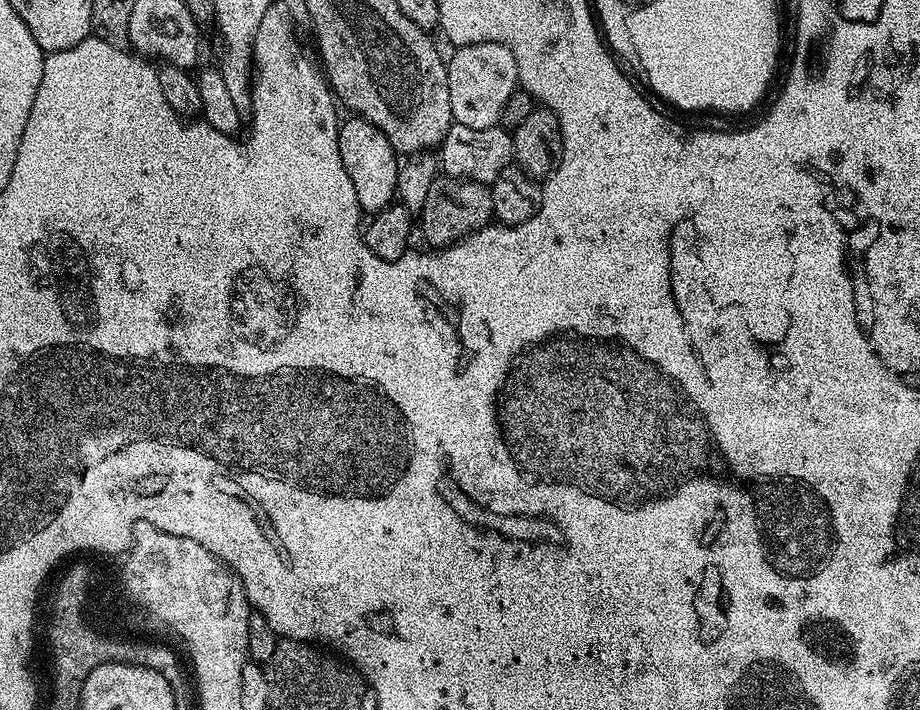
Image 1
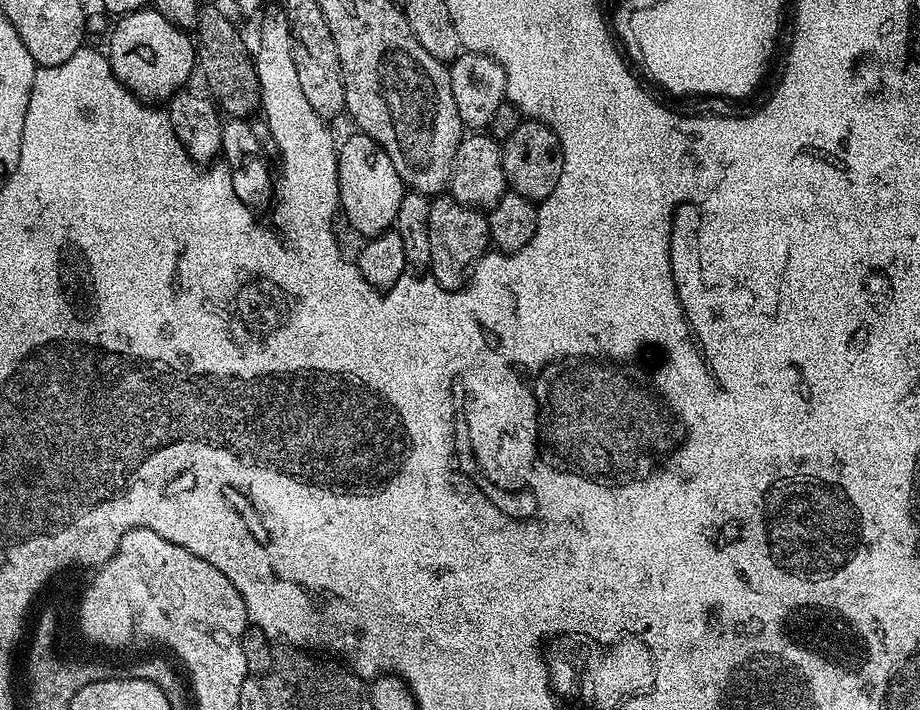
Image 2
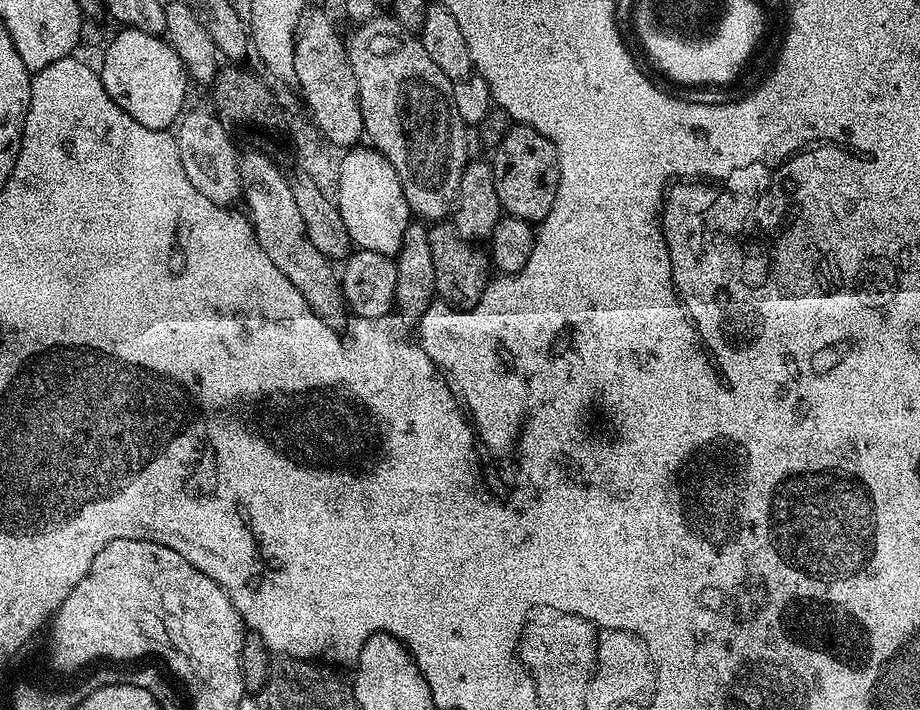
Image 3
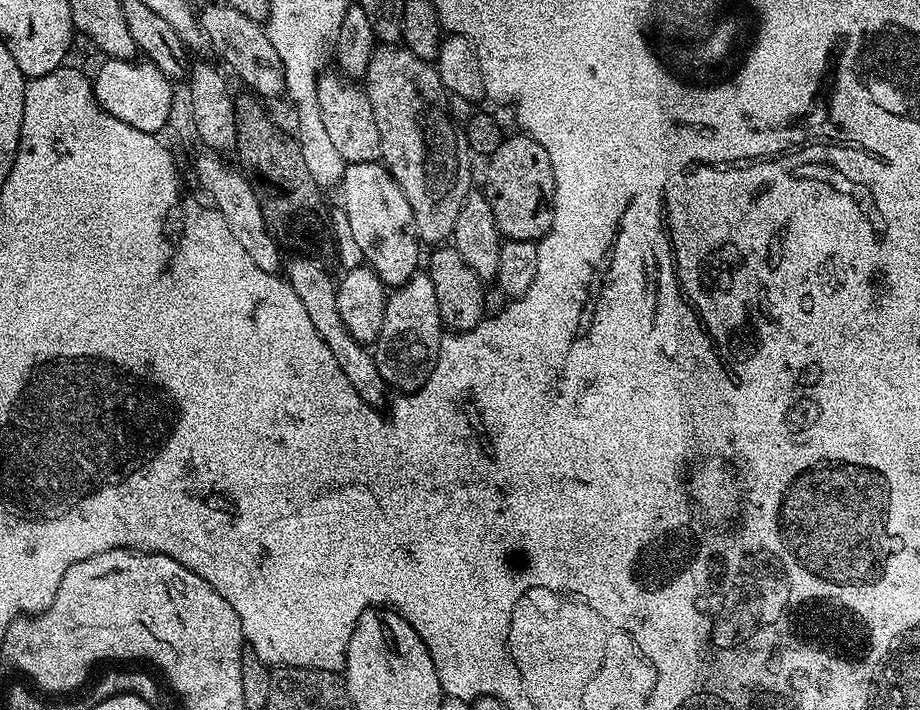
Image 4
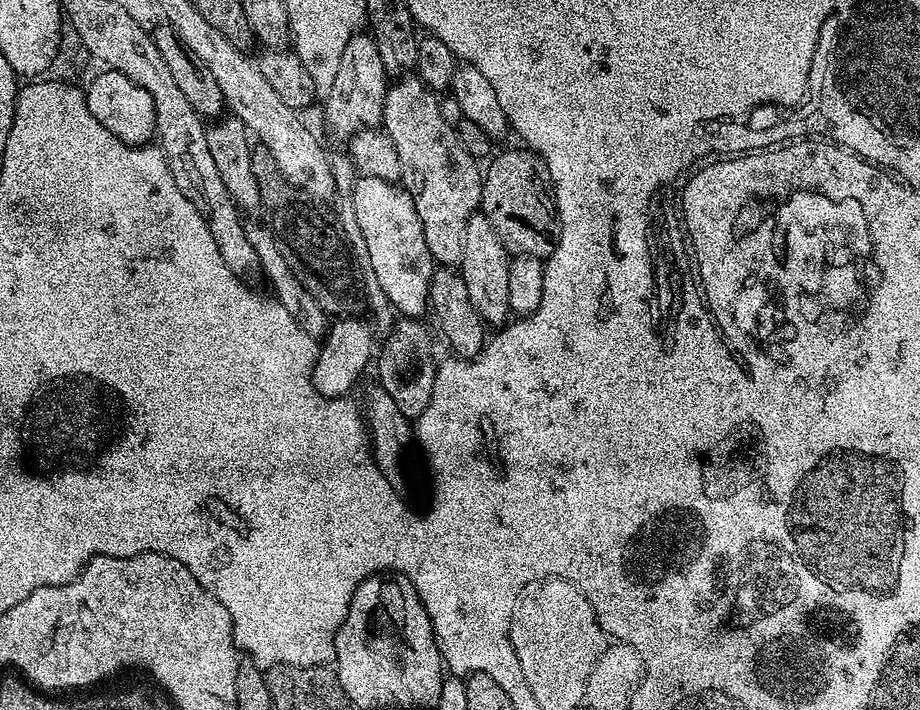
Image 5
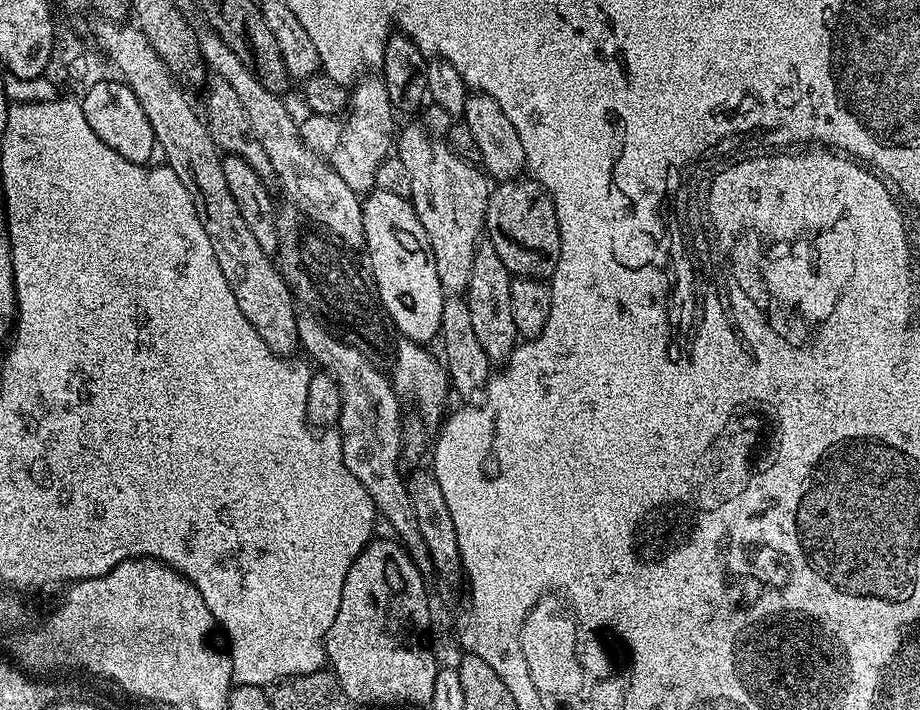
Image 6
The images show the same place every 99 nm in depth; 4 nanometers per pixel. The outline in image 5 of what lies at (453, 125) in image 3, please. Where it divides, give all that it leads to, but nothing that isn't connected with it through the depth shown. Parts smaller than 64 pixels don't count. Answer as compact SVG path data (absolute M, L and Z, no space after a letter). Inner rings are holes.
M409 74L389 83L386 102L384 103L383 131L388 133L398 150L398 162L402 162L402 174L399 183L414 202L418 218L422 222L422 234L430 250L433 261L440 266L459 265L462 258L462 238L466 238L466 222L477 215L480 206L480 186L482 168L477 157L471 156L460 144L455 127L447 124L440 112L441 101L437 93L425 86L419 76Z

